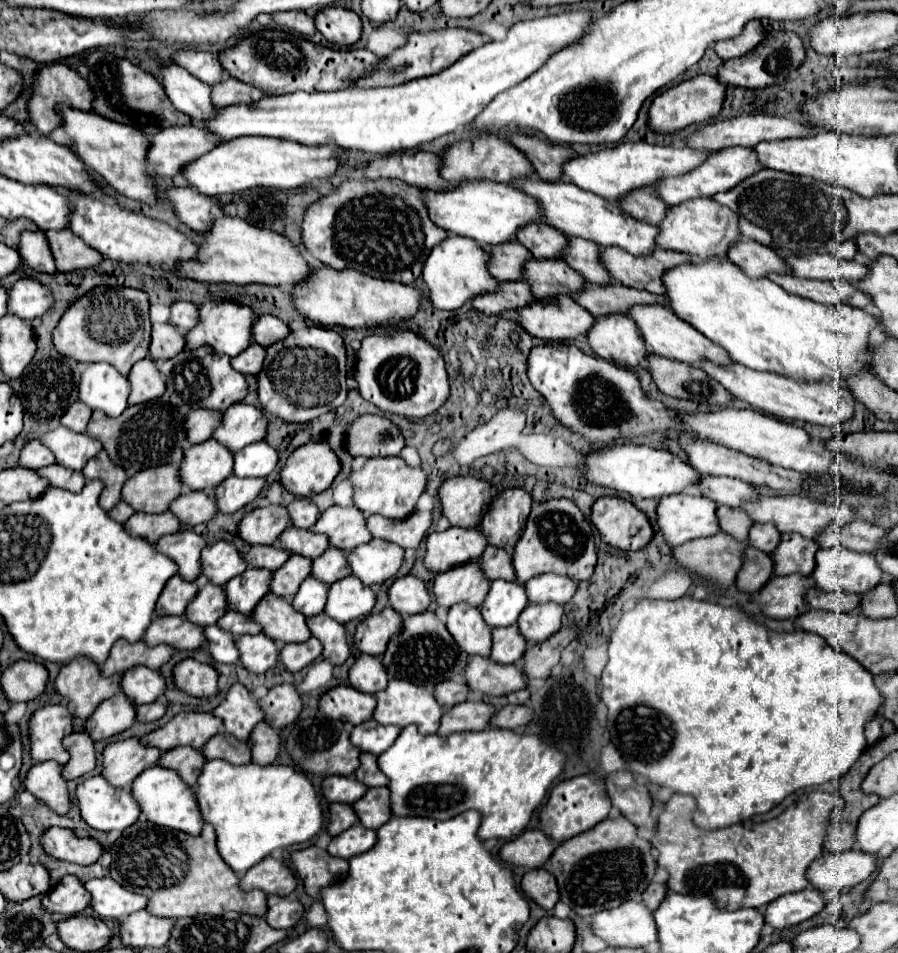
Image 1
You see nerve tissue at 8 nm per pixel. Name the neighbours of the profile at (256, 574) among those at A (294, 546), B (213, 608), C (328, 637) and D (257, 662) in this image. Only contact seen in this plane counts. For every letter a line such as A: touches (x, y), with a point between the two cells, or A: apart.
A: apart
B: touches (226, 597)
C: apart
D: apart

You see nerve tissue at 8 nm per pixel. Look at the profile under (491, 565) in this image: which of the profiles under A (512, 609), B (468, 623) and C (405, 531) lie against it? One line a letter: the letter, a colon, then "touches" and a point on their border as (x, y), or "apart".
A: touches (504, 579)
B: apart
C: apart

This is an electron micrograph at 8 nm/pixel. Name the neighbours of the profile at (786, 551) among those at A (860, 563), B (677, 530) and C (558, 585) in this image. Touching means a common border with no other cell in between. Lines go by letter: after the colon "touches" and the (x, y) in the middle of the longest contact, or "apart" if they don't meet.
A: touches (815, 561)
B: apart
C: apart

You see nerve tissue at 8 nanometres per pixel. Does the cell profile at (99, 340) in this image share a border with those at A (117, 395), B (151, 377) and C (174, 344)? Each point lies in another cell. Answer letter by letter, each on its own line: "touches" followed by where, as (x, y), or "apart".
A: touches (112, 366)
B: touches (135, 363)
C: touches (150, 339)

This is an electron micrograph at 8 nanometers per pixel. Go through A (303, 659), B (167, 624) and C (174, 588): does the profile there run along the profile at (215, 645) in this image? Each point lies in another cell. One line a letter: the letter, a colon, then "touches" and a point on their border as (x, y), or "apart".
A: apart
B: touches (204, 636)
C: apart

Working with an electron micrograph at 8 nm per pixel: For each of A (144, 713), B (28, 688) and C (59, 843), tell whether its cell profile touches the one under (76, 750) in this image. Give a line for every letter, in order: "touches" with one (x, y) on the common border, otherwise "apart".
A: apart
B: apart
C: apart

